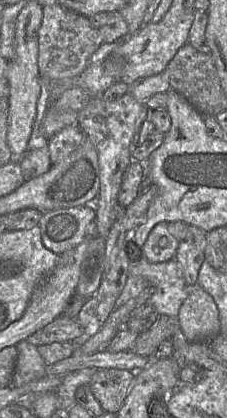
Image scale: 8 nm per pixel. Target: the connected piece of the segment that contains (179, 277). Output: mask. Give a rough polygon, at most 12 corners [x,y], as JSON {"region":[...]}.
{"region":[[176,259],[129,261],[115,307],[146,288],[159,315],[177,318],[190,286]]}

